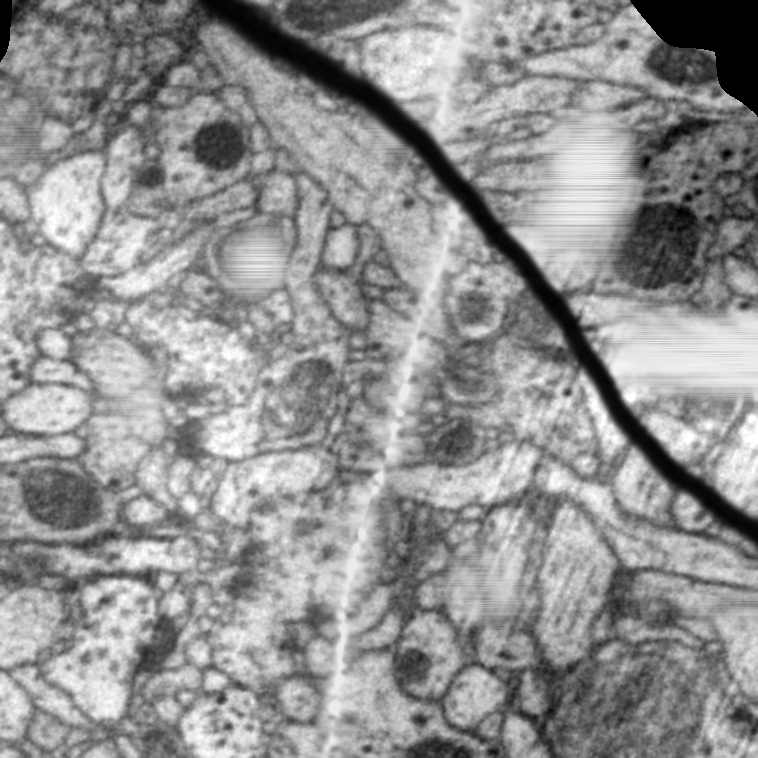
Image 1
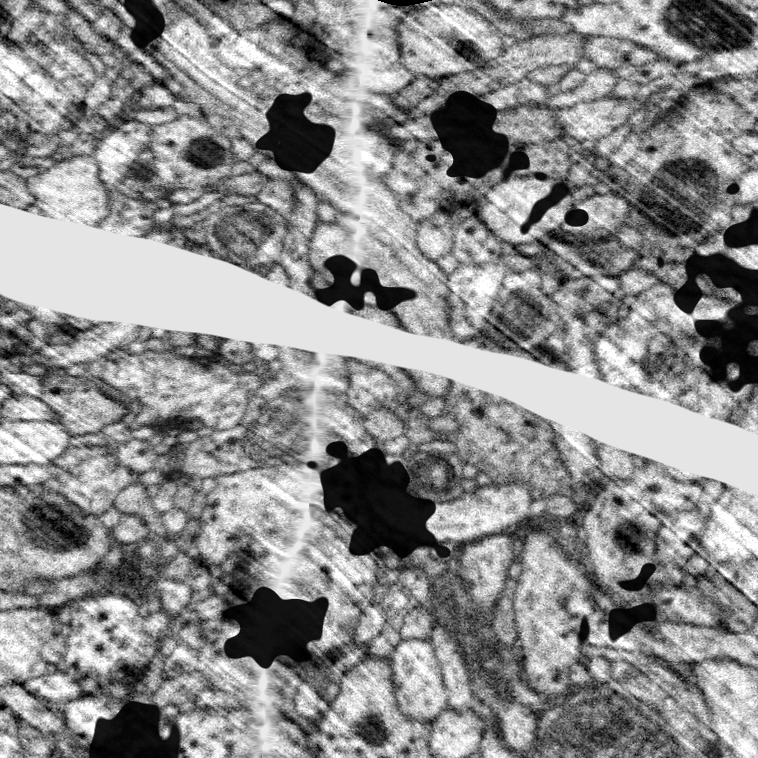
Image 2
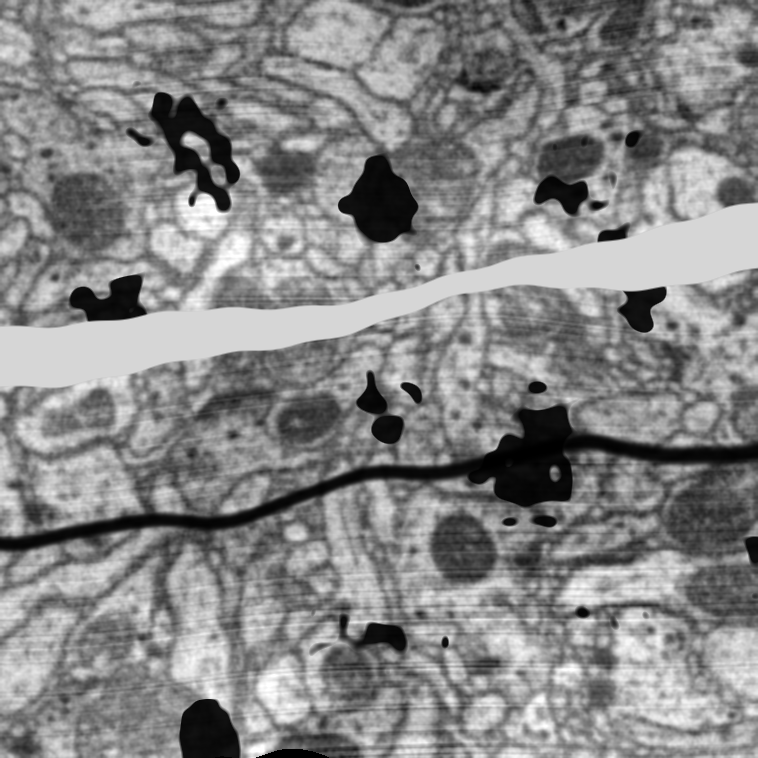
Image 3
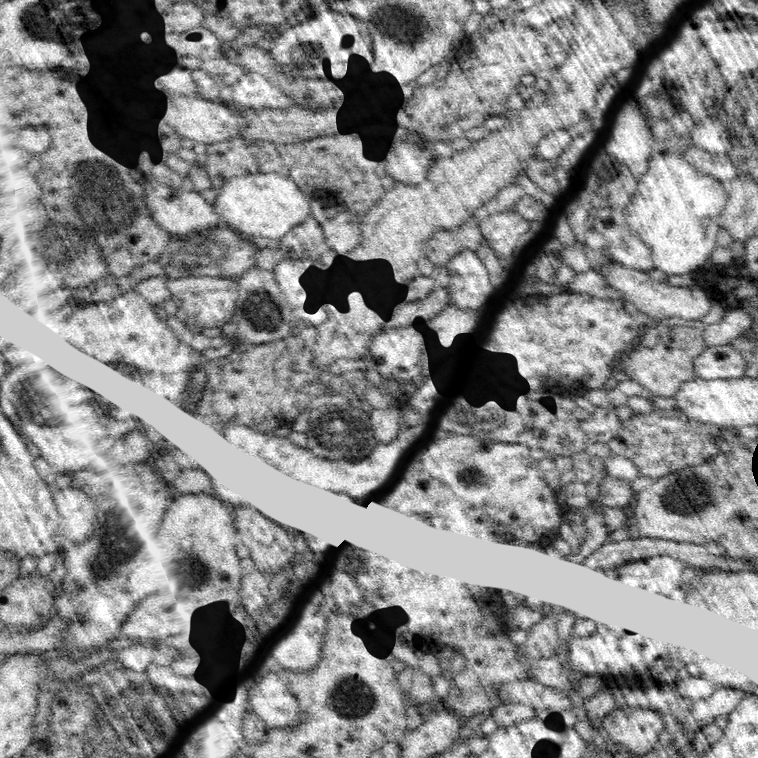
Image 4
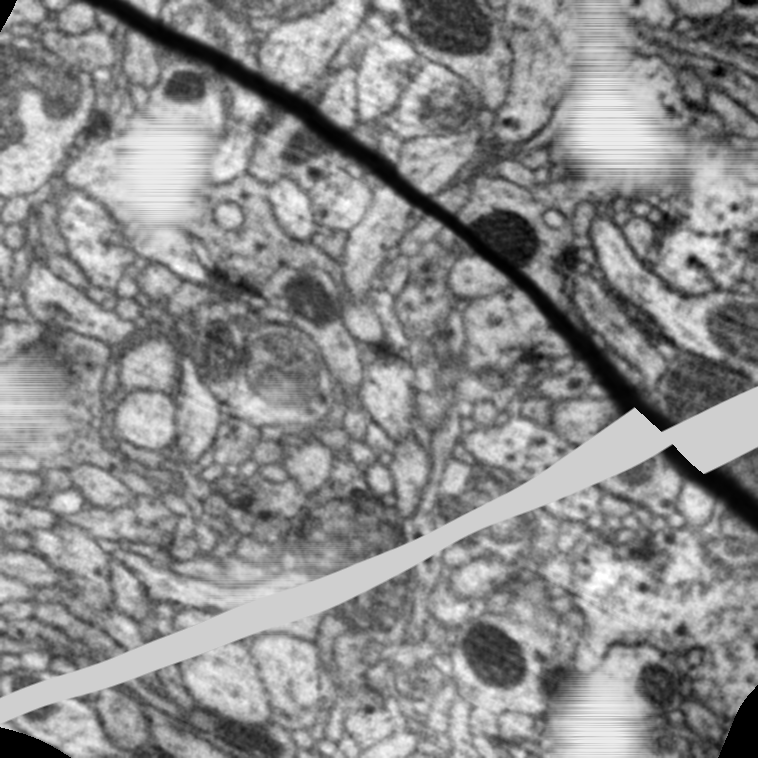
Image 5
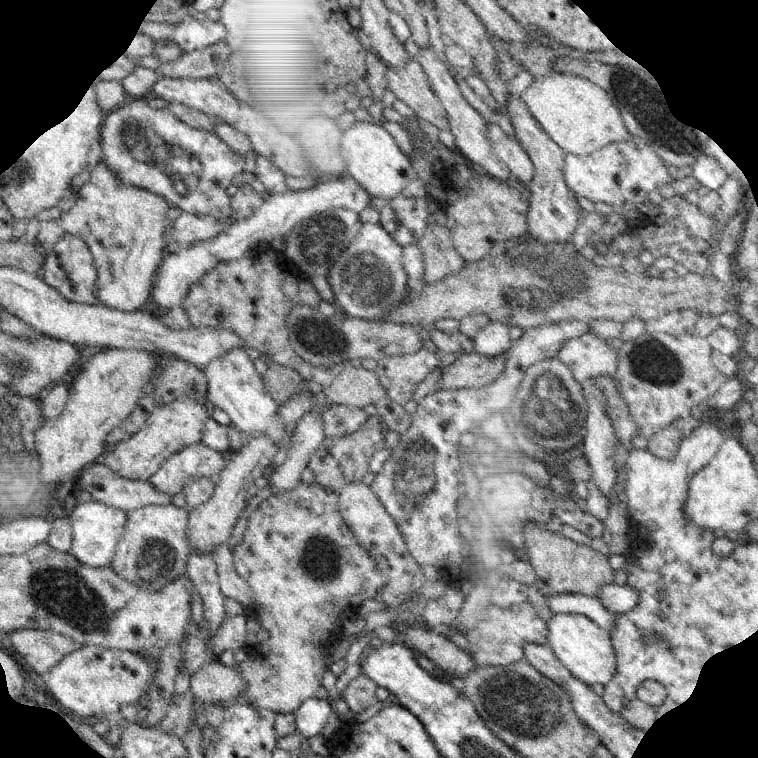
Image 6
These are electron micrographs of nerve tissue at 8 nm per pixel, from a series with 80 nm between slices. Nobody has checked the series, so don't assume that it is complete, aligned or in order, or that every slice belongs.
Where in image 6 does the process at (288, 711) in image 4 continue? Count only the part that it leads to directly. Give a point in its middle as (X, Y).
(96, 529)

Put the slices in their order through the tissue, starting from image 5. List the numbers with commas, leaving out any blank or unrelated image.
5, 3, 6, 1, 2, 4

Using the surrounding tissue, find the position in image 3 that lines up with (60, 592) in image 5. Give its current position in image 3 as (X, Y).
(179, 20)

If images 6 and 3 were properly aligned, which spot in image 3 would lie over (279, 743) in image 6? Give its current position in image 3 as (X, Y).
(563, 721)

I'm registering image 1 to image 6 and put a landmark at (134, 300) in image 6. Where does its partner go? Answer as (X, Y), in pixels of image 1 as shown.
(626, 485)

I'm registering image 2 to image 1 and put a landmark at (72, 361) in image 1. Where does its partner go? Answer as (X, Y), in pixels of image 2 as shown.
(53, 403)

